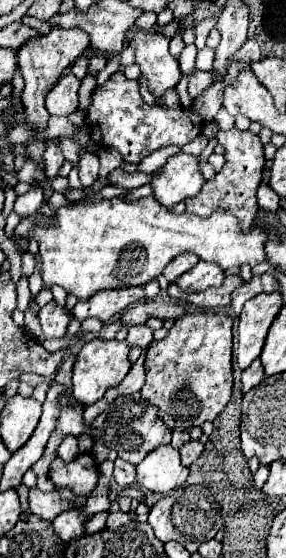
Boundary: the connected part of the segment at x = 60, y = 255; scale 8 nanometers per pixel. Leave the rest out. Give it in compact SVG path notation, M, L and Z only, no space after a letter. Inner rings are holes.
M120 197L96 201L92 205L78 205L78 207L60 207L54 217L58 219L56 227L34 227L30 237L40 243L40 257L42 257L42 279L48 285L56 283L62 285L68 293L76 295L78 299L88 299L90 295L104 291L104 289L122 289L144 285L150 279L156 279L170 259L176 255L190 251L196 253L200 259L220 265L222 269L240 267L242 263L256 265L264 259L264 241L266 231L260 227L252 227L250 233L240 233L238 221L228 211L216 211L210 217L202 219L198 215L182 213L176 215L170 209L162 207L154 197L142 197L134 203L126 203Z

